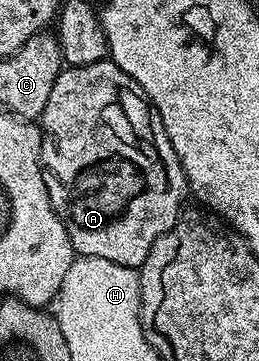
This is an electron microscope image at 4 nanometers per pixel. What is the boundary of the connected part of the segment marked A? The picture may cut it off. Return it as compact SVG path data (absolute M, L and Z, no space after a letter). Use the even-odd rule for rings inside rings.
M104 60L101 62L87 64L86 66L69 66L62 69L51 88L51 94L47 99L47 106L39 119L39 129L41 132L41 164L45 171L45 183L51 204L55 212L63 220L67 228L67 236L71 240L74 251L83 258L102 258L111 260L115 264L140 268L147 260L155 240L163 236L175 224L175 220L181 214L185 194L187 198L187 183L185 181L185 170L181 167L179 156L171 144L171 140L165 131L163 120L159 112L153 107L152 102L145 97L143 88L123 72L113 61Z

